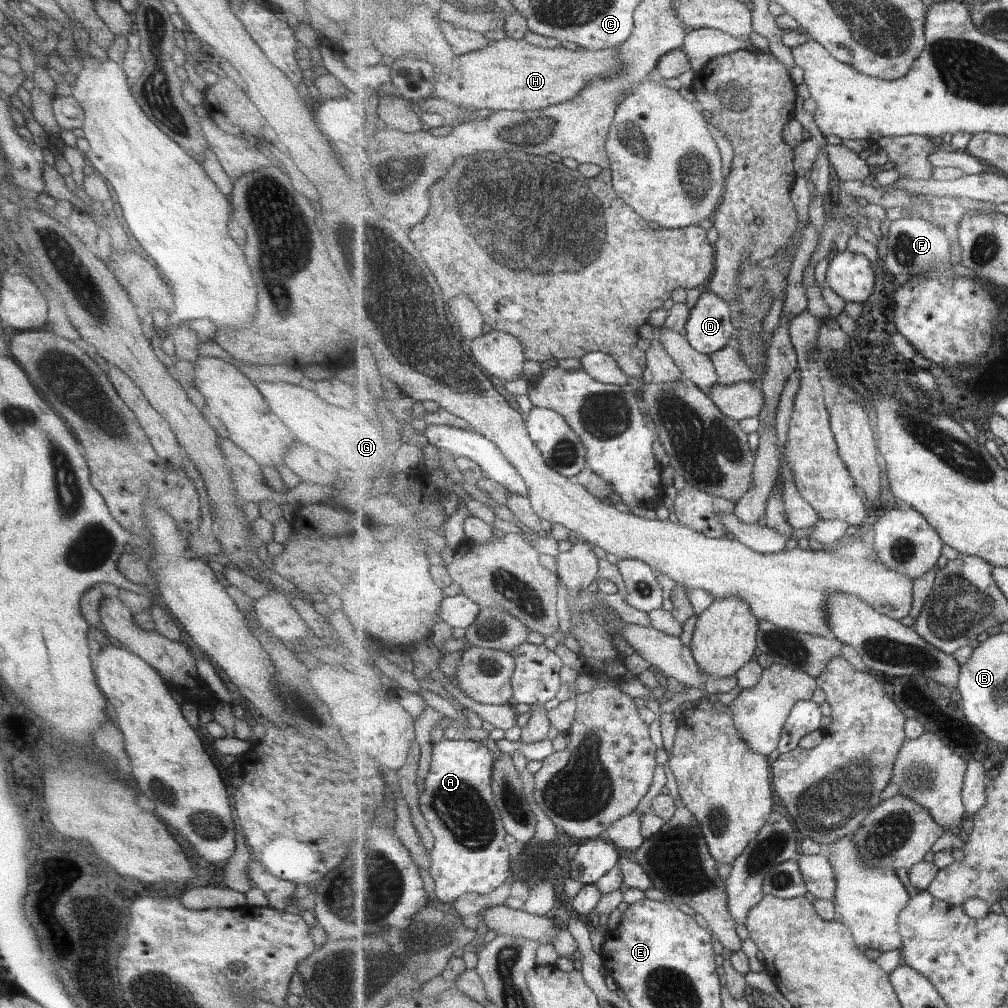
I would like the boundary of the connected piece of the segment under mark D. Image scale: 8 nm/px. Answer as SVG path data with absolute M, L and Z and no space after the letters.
M703 292L691 309L687 323L687 338L691 346L705 354L719 352L732 345L733 333L737 334L731 303L715 292Z

